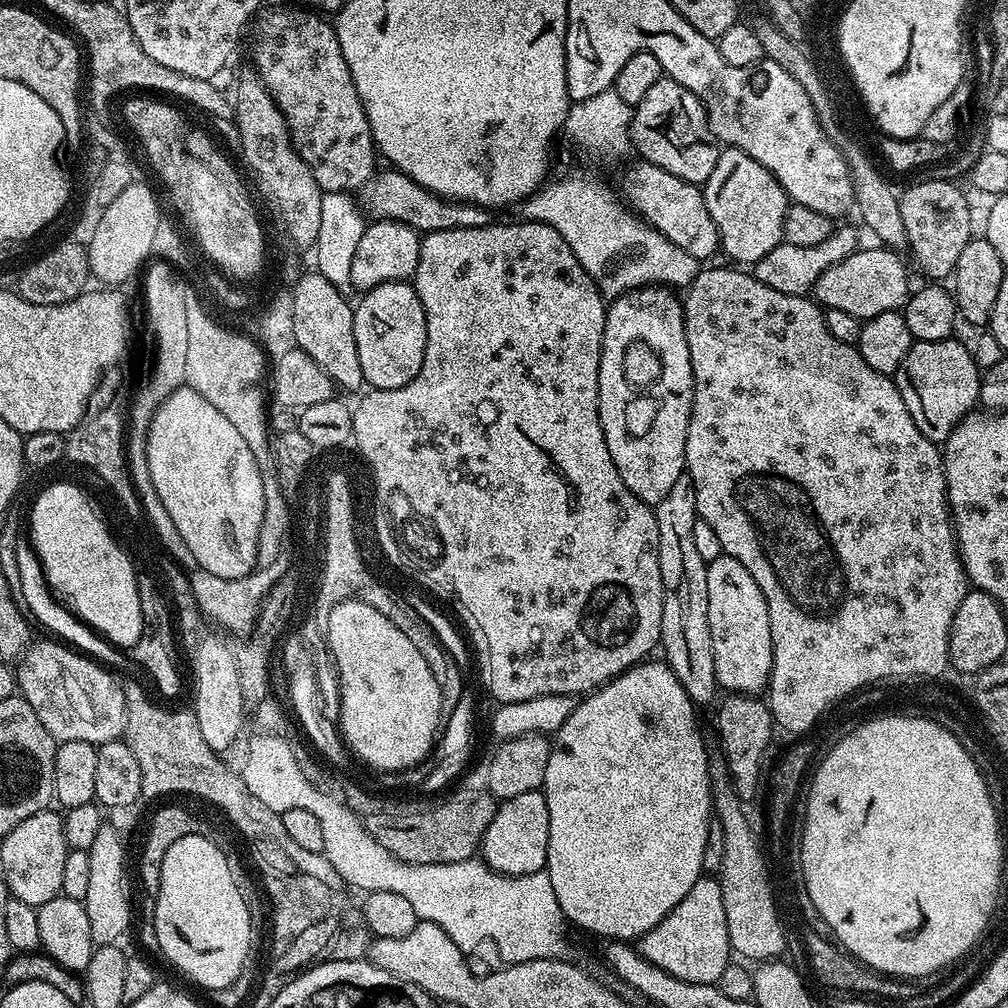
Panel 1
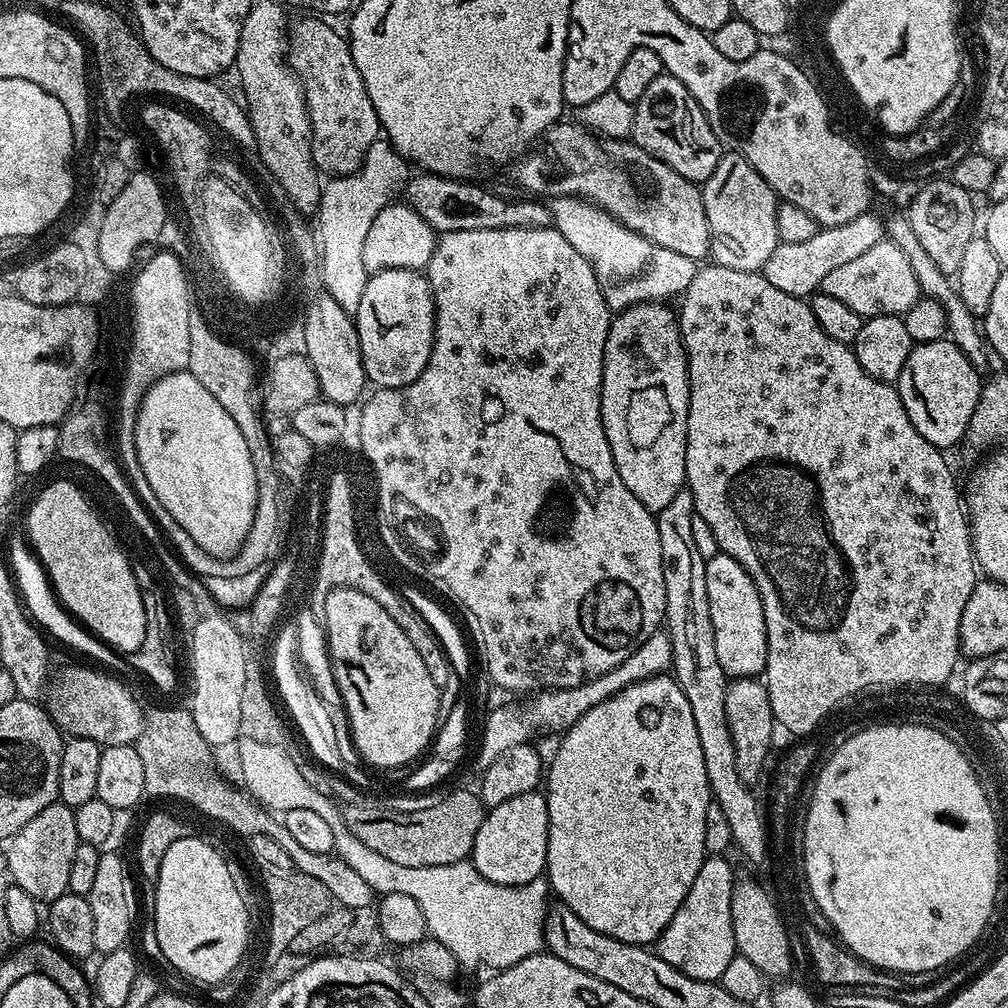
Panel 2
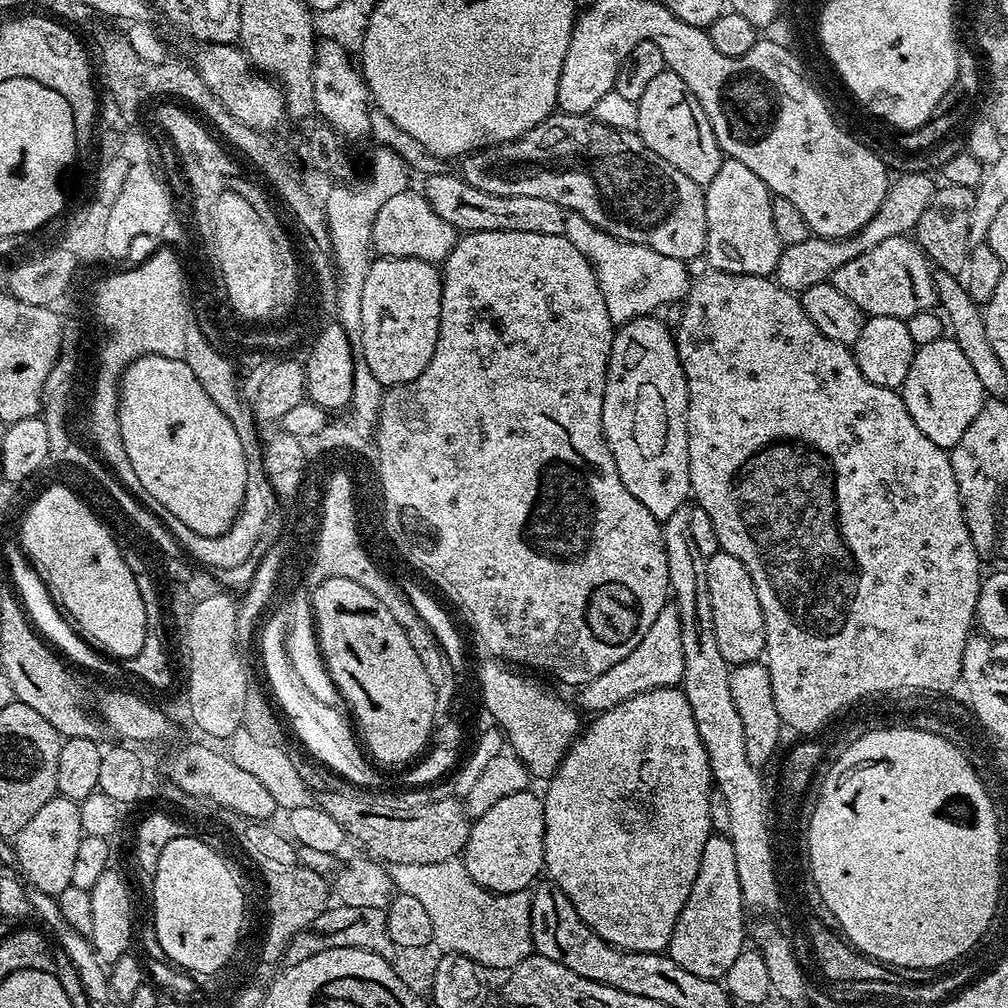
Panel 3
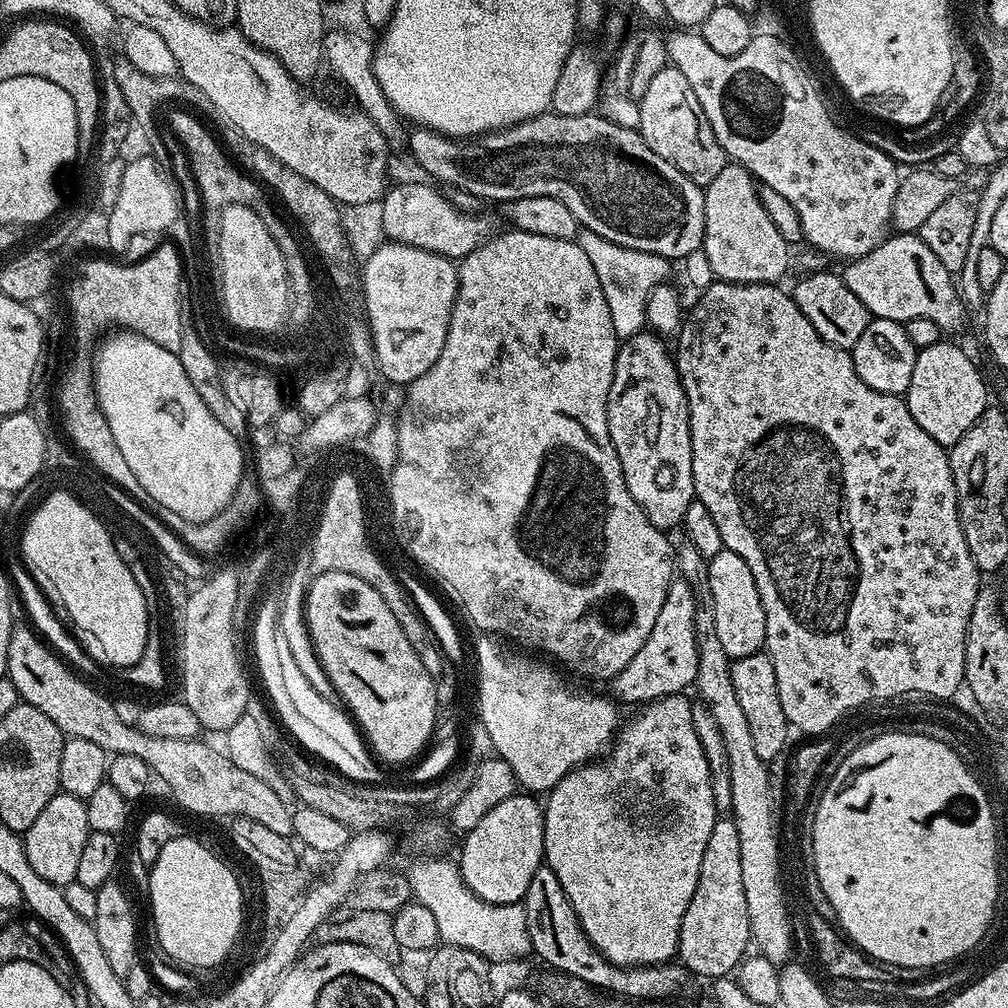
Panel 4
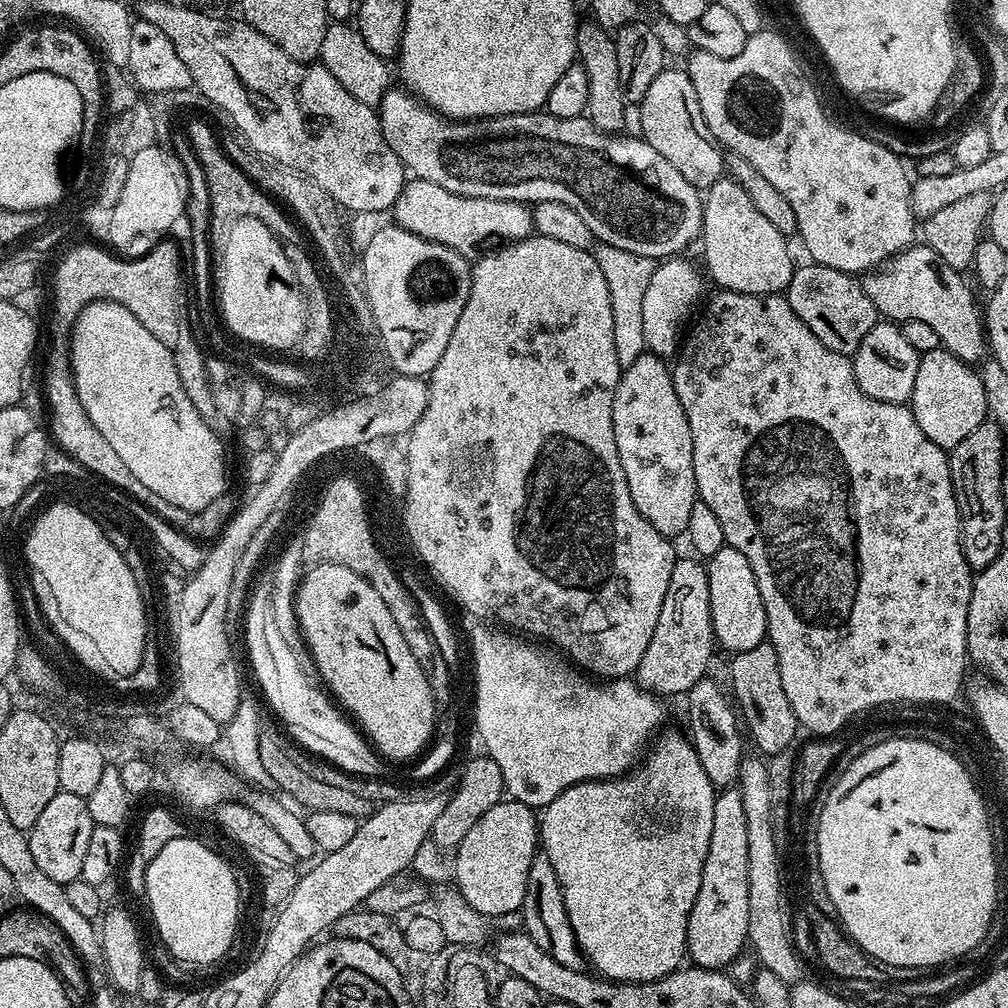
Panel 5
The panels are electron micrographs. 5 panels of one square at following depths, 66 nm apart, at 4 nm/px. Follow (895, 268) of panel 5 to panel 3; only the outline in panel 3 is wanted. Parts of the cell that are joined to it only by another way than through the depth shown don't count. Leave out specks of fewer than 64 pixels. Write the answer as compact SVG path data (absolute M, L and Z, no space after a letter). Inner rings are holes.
M895 236L878 242L874 250L866 250L866 254L858 254L858 258L850 258L846 266L838 266L830 283L842 290L854 306L861 308L865 317L885 316L907 321L914 314L930 312L937 307L933 273L933 265L915 239Z

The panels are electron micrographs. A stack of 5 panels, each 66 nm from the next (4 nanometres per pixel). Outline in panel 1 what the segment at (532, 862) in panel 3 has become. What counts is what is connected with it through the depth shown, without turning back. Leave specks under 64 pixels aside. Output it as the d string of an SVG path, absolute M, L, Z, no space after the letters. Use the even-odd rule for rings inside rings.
M543 791L518 794L518 798L510 798L497 807L482 841L482 859L488 867L504 876L542 872L548 863L549 838L550 814Z

